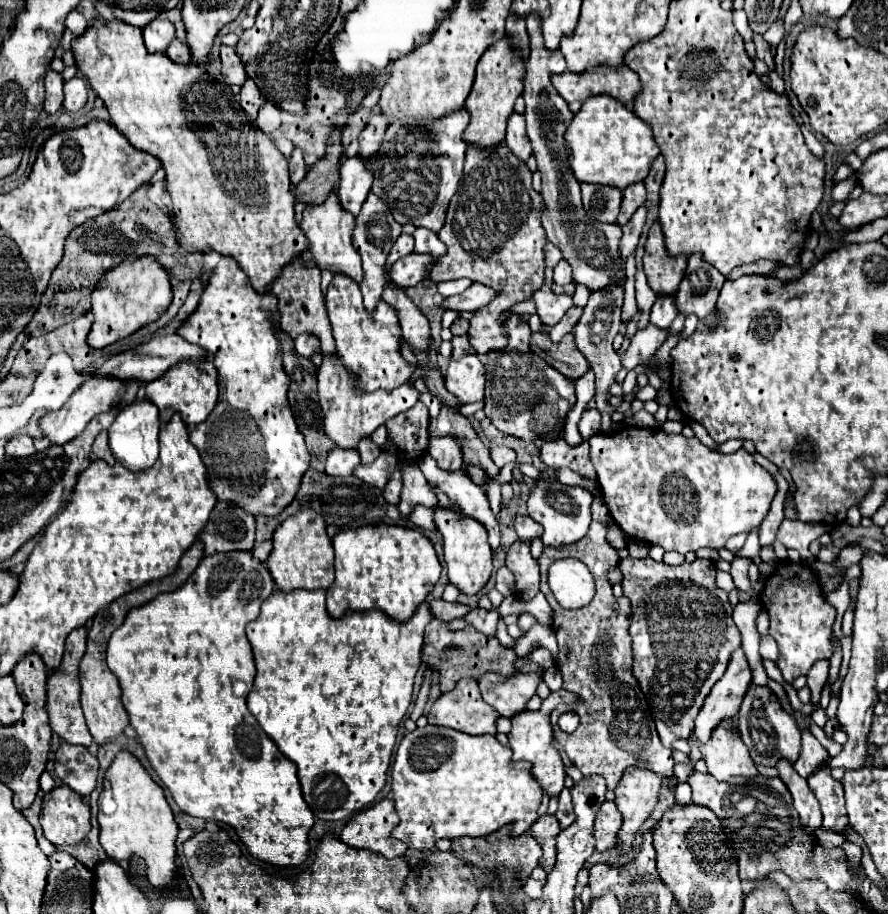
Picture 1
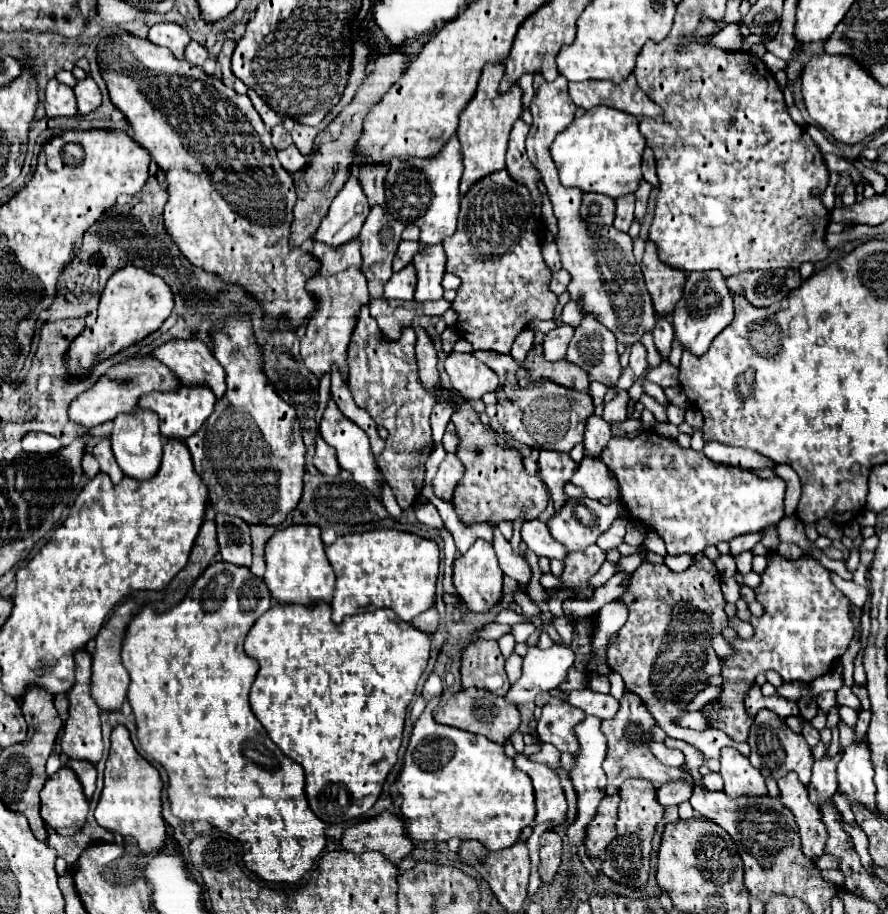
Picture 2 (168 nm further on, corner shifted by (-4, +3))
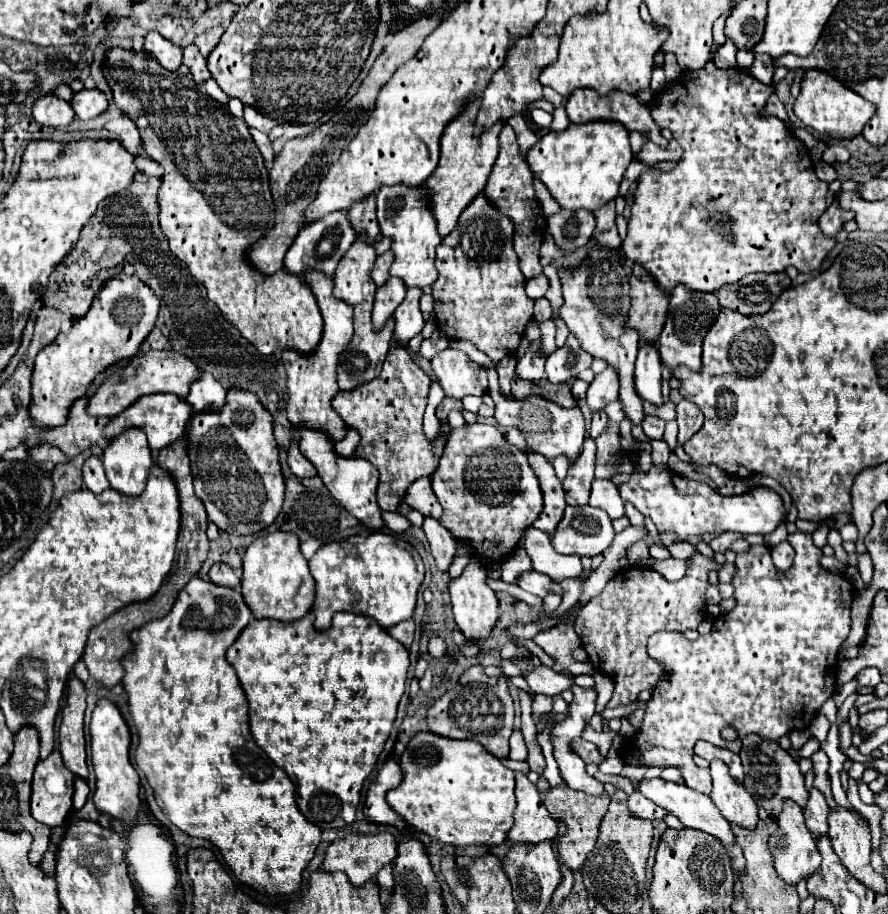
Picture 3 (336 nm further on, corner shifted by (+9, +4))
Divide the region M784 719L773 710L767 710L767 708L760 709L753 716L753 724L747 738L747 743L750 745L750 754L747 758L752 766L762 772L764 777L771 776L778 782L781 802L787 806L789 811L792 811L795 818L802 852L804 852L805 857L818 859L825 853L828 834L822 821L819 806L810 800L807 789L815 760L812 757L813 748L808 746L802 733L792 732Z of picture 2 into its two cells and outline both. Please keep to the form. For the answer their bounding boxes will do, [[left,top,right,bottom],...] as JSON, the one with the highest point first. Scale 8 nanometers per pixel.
[[747,708,815,785],[777,771,828,859]]

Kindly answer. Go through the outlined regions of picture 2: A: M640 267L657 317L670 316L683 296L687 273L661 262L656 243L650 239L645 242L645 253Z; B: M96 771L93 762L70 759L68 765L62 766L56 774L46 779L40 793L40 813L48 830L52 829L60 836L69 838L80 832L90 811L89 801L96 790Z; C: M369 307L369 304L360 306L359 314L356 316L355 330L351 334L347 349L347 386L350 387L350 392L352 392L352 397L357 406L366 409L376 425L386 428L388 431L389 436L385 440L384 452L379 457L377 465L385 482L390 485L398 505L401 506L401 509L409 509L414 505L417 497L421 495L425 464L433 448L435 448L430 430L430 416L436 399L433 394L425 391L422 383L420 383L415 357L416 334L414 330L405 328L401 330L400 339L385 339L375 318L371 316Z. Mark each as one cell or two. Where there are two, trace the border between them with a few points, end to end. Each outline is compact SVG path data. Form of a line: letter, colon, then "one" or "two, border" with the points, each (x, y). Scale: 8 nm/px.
A: one
B: two, border (68, 764), (75, 773), (84, 795), (89, 800)
C: one

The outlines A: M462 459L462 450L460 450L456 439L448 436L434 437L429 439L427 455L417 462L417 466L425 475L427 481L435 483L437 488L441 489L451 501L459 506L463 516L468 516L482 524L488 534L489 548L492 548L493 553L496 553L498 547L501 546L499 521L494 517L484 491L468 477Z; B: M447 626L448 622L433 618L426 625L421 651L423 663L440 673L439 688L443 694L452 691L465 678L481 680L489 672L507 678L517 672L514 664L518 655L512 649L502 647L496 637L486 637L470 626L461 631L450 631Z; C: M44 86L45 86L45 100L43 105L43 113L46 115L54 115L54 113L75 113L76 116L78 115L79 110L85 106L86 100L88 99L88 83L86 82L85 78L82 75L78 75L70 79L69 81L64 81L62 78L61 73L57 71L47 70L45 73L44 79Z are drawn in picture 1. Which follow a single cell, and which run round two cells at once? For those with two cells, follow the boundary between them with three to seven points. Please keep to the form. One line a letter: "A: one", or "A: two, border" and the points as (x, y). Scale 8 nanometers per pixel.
A: two, border (427, 454), (442, 471), (457, 471), (462, 467), (464, 468)
B: one
C: two, border (64, 81), (62, 86), (64, 96), (62, 112)

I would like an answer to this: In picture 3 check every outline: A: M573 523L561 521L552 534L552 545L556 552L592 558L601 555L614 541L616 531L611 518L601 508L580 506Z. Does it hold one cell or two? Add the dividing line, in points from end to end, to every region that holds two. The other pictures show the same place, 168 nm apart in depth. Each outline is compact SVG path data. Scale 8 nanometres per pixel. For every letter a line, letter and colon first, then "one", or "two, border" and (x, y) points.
A: one

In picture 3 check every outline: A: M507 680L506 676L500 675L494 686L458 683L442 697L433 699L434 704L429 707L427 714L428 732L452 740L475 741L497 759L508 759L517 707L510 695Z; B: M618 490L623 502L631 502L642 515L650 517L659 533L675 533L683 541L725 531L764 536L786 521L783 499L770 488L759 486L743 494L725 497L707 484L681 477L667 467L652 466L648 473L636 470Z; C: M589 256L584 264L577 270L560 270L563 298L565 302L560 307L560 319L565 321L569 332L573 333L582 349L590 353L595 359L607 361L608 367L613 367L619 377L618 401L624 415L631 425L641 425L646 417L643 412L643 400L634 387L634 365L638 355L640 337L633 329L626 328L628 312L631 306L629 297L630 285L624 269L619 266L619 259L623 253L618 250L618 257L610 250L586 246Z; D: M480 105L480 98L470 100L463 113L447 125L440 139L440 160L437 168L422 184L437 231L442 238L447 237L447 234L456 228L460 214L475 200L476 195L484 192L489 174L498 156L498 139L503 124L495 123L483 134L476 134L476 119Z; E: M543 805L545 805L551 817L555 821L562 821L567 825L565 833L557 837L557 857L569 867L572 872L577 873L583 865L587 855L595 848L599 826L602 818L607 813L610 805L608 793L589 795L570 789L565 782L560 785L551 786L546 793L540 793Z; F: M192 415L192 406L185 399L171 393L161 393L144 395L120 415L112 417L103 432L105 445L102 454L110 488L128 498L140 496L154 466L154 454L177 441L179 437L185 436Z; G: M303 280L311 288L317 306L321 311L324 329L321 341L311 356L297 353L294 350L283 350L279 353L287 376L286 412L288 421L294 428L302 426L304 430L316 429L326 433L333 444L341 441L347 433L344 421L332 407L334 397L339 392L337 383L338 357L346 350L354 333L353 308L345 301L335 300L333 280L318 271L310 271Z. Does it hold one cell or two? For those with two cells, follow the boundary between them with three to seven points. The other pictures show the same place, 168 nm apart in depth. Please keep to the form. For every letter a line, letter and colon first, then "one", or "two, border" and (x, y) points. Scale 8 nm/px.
A: one
B: one
C: one
D: one
E: one
F: two, border (105, 443), (126, 428), (137, 427), (144, 432), (148, 446), (154, 453)
G: one

